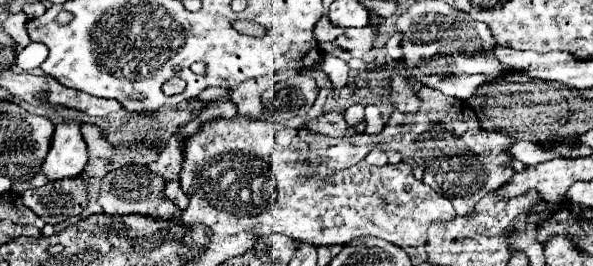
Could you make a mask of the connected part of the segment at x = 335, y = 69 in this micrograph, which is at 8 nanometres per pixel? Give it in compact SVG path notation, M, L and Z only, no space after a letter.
M326 54L326 56L324 56L324 64L322 64L320 68L322 68L326 74L330 74L334 88L346 86L346 82L348 82L348 64L346 64L344 60L340 60L340 58L332 56L332 54Z

